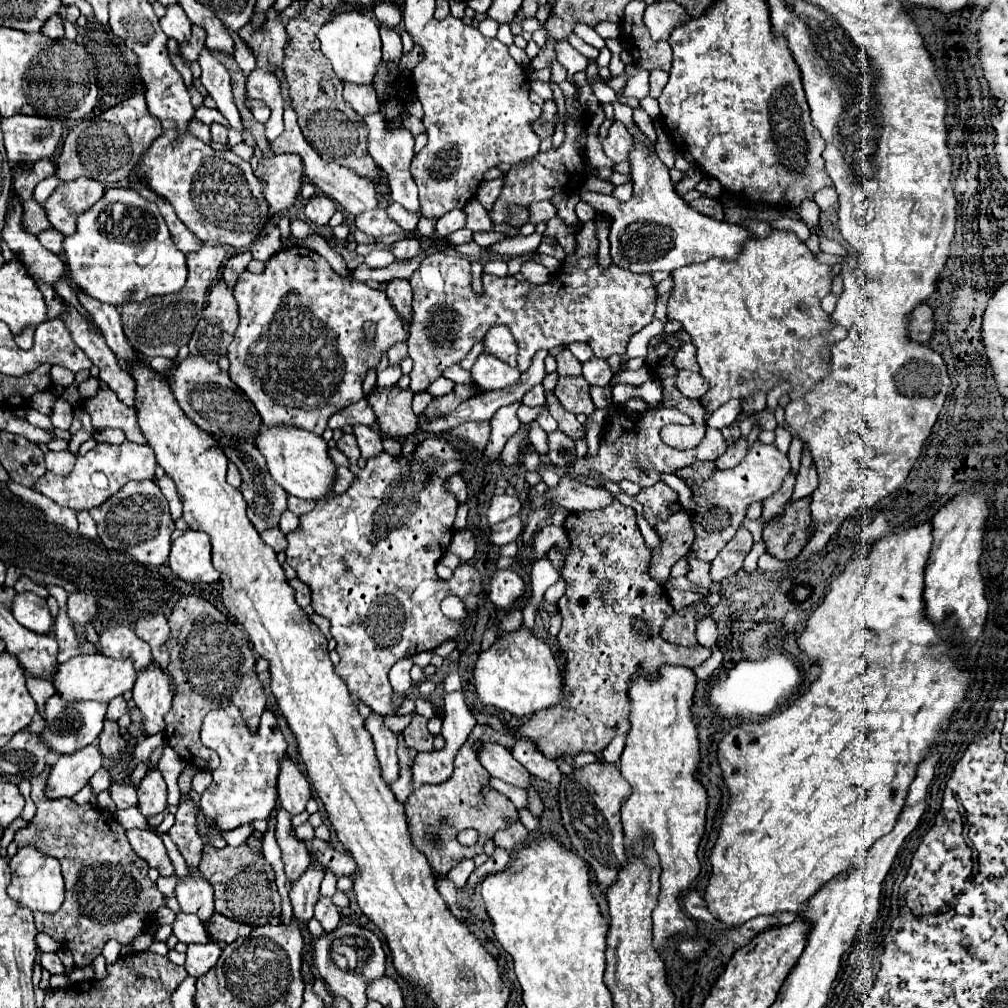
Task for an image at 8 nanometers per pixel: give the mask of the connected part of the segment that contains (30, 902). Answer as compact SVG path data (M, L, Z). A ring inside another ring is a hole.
M22 847L10 859L10 873L12 883L8 885L8 895L18 901L20 907L42 913L56 913L60 909L64 901L64 879L60 873L60 863L54 857L48 857L34 847Z

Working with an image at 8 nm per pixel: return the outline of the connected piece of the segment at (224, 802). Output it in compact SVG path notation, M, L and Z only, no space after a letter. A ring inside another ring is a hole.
M226 705L210 711L204 717L200 739L220 757L218 769L212 771L212 785L200 795L200 807L204 809L204 815L224 831L236 829L254 819L266 819L276 807L278 773L284 757L288 757L288 743L280 733L274 715L264 711L256 733L252 733L246 727L238 707Z

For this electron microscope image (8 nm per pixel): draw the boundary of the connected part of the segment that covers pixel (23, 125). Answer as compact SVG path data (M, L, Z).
M16 115L2 119L2 133L10 161L36 163L54 157L62 137L62 121L36 115Z

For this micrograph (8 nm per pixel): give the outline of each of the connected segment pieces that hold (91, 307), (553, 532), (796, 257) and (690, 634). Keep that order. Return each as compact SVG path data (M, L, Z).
M78 291L78 301L90 313L92 321L96 321L98 329L104 333L106 343L108 343L108 347L112 347L112 351L116 353L116 357L120 357L128 365L132 365L134 359L136 359L136 353L134 353L132 345L124 337L118 309L112 307L112 305L106 305L102 301L96 301L94 297L88 297L82 291Z
M554 525L542 527L542 529L536 533L536 537L534 537L532 557L534 557L534 559L544 557L546 551L548 551L552 545L566 547L566 553L570 551L570 539L568 539L568 533L566 533L564 527L554 527Z
M772 231L766 239L752 239L744 245L744 253L736 259L736 261L724 261L724 259L708 259L706 263L698 263L698 265L688 265L684 269L676 269L674 273L674 289L672 289L672 297L668 301L668 317L676 319L682 323L684 331L690 333L692 343L696 345L696 357L698 357L698 365L700 365L700 373L706 377L708 381L708 391L704 393L704 397L700 397L698 401L702 403L702 407L708 413L714 413L720 405L724 405L730 399L748 399L754 393L768 393L770 389L774 389L780 383L790 383L792 391L788 393L790 399L798 399L804 397L808 391L812 391L816 387L816 383L820 383L824 377L830 375L832 371L832 363L826 361L822 357L824 351L828 351L830 347L834 347L838 341L842 341L846 337L846 329L840 325L834 325L830 315L820 307L820 301L832 291L832 269L828 265L822 265L816 261L814 253L792 233L792 231Z
M686 605L680 611L674 611L674 615L664 623L662 627L662 637L666 641L674 641L674 643L682 643L686 647L696 647L698 639L696 639L696 627L698 627L698 605Z

